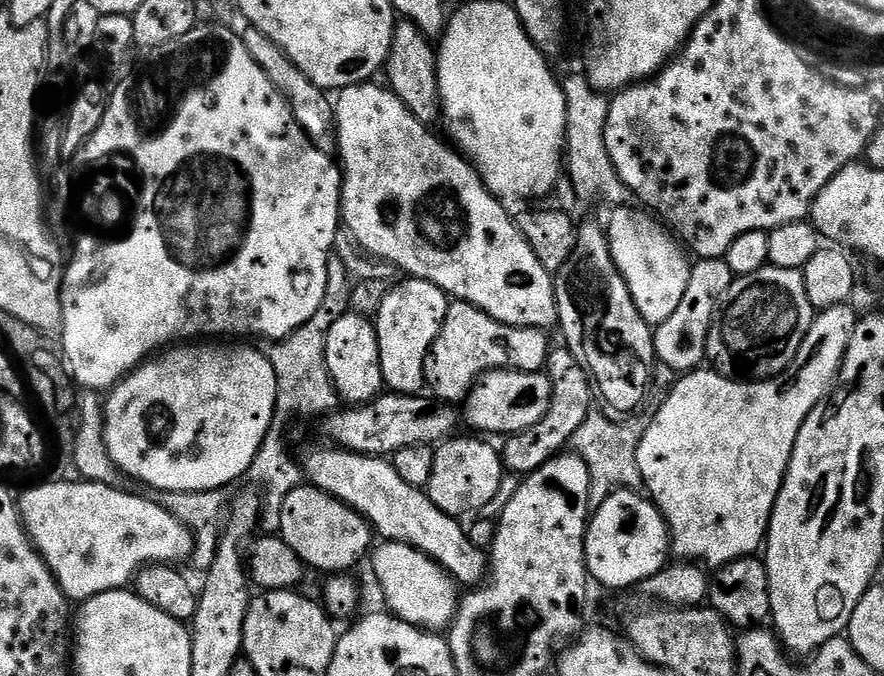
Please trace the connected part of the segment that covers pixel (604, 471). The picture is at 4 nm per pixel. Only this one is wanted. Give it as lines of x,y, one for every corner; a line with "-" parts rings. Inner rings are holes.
589,411
586,422
578,426
578,434
574,434
571,447
575,455
586,462
592,475
592,491
596,494
611,494
617,488
629,488
632,492
640,492
644,488
644,480
638,470
638,446
648,429
649,417
637,414
625,423
622,420
606,418
600,411

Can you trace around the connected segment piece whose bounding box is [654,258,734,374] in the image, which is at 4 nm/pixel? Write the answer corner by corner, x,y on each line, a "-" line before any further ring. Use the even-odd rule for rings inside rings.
700,258
692,264
690,282
686,282
686,294
682,294
682,302
678,302
678,310
674,310
674,314
670,314
670,318
666,318
666,322
662,322
655,329
655,359
659,363
661,360
666,367
673,368
676,374
687,374
699,369
705,363
712,317
716,315
720,299
732,285
733,279
730,266
723,258
719,260

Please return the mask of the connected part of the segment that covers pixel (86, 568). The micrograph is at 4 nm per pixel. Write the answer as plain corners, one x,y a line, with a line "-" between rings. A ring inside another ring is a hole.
56,480
53,484
40,484
37,488
32,488
23,497
19,497
20,519
24,522
24,531
28,533
28,537
32,539
32,544
36,547
37,552
46,562
46,566
54,574
54,578
58,582
58,586
63,590
65,596
72,602
83,602
94,598
100,592
115,592
123,589
125,586
133,583
137,572
142,568
147,568
149,564
167,564
169,566
180,566
191,561
192,547
194,539
192,530
183,522
179,521
174,514
167,512
163,506
155,499
147,500
144,496
131,496
128,492
119,492
119,487
112,487
104,484
93,484
87,482
77,482
71,484
68,480

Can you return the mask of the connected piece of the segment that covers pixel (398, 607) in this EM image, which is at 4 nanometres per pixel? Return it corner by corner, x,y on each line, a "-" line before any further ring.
393,540
377,543
371,560
372,572
380,583
380,592
388,603
387,611
391,615
425,630
444,630
451,625
458,607
458,585
435,560
409,544

